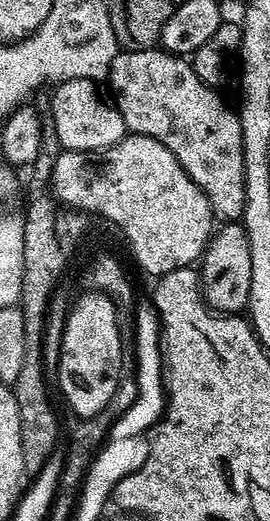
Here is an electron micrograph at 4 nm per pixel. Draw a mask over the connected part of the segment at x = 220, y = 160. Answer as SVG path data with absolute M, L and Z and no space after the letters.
M163 47L133 48L116 53L114 62L108 67L107 83L112 83L116 91L114 103L120 109L126 122L128 132L141 136L150 136L162 142L178 158L182 170L206 194L213 213L221 216L221 221L236 222L244 215L246 202L246 170L242 154L242 126L236 116L235 107L224 105L213 85L202 82L192 69L191 63L185 57L177 56L175 52L166 52Z

